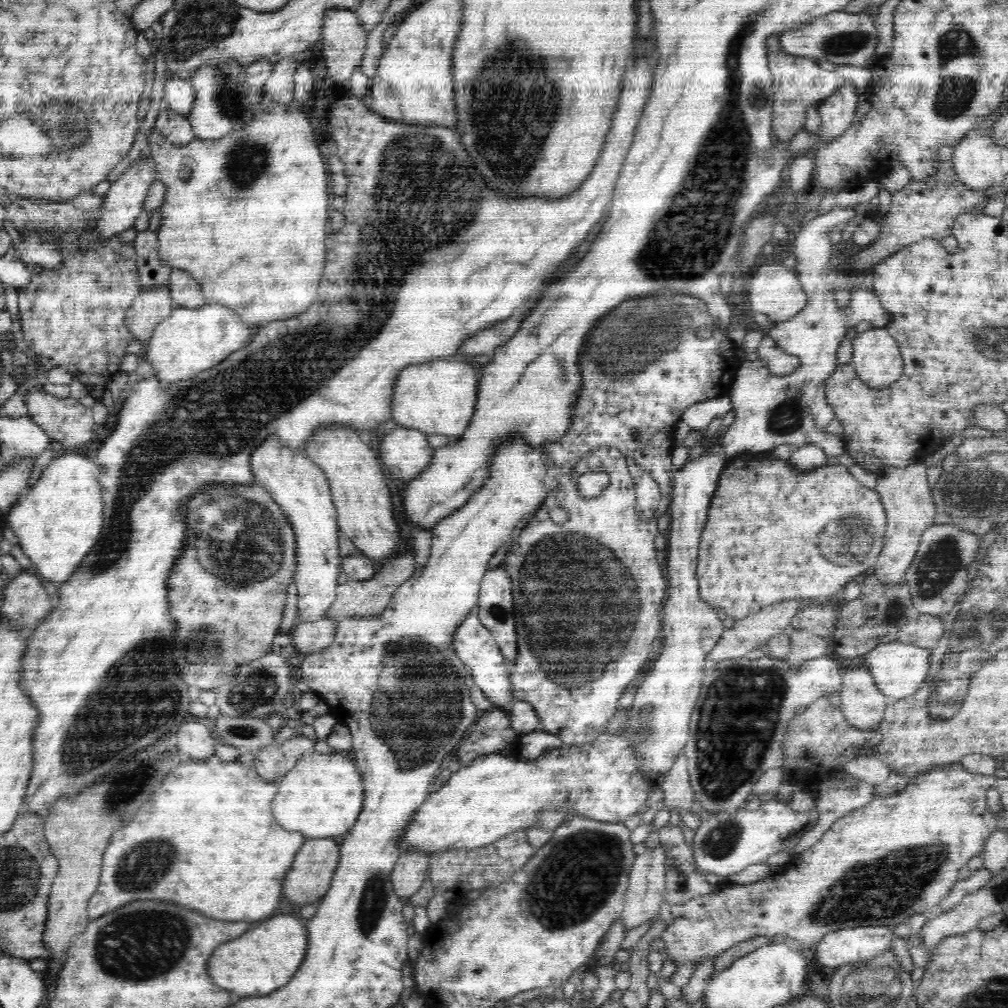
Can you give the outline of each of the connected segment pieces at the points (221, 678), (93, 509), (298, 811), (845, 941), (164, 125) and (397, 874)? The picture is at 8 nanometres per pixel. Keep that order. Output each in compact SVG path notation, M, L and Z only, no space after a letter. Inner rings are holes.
M254 482L214 485L194 495L183 508L188 538L168 580L170 617L177 626L173 658L186 684L212 690L234 680L234 674L242 664L271 652L282 622L287 589L296 572L297 544L282 507L274 502L270 492Z
M63 452L54 456L37 482L28 487L6 514L24 554L32 560L38 574L48 581L60 585L68 582L99 539L103 530L99 471L95 462L82 454Z
M306 752L282 777L282 782L277 784L278 794L272 802L274 818L282 828L302 832L306 838L312 839L338 836L352 828L364 802L362 776L352 760L338 754Z
M859 926L829 932L817 944L817 958L830 973L842 965L868 963L878 953L892 949L894 927Z
M163 107L156 118L154 130L159 137L172 145L186 145L197 140L186 116Z
M406 850L398 857L390 879L396 896L406 901L414 892L418 892L428 876L429 855L417 850Z

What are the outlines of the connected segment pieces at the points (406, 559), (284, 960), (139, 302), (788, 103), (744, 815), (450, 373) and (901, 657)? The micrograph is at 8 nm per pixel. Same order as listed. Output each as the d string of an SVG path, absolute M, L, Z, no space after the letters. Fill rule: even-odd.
M402 554L392 556L388 561L376 568L375 576L372 580L348 580L345 584L340 584L337 588L337 598L333 606L325 613L324 618L340 622L345 618L364 617L380 615L390 603L392 596L398 591L403 582L408 581L418 570L414 554Z
M278 914L264 924L252 928L250 932L242 934L236 940L220 944L214 958L212 958L212 978L222 988L232 988L236 994L248 996L264 996L282 984L286 984L294 972L298 970L304 960L308 944L307 928L304 924L290 916ZM230 950L244 950L244 952L230 952ZM248 950L248 952L246 952Z
M154 286L150 290L142 291L126 309L126 326L144 344L174 308L169 287Z
M768 50L767 59L774 86L772 131L780 141L790 141L802 131L810 106L818 106L826 98L834 96L834 93L846 83L852 83L860 94L867 93L873 79L871 71L864 66L838 65L835 70L827 71L812 59L772 50Z
M774 796L766 797L758 810L739 808L736 812L705 816L695 830L693 838L693 858L696 866L708 873L730 876L745 870L749 865L766 862L767 858L792 848L798 844L803 834L818 820L818 809L796 812L789 800L778 800Z
M434 360L404 368L396 380L391 419L400 427L460 438L465 433L476 404L478 378L470 364L458 360Z
M892 642L890 644L878 644L870 654L866 654L860 660L868 667L874 677L875 685L890 699L890 701L905 699L913 695L922 683L929 678L930 650L922 650L910 643Z

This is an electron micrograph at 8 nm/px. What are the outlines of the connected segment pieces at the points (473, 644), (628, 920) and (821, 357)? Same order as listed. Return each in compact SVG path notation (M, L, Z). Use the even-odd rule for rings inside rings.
M474 606L474 610L466 616L466 620L458 625L453 646L458 658L468 667L476 686L488 697L493 706L502 710L508 709L514 702L514 698L508 678L507 662L496 645L492 632L480 622L478 606Z
M660 844L655 848L638 850L630 870L625 903L620 916L626 932L638 925L651 922L658 916L660 904L665 900L664 894L666 892L666 866L664 862L666 862L666 851L662 849Z
M835 205L828 213L806 222L796 236L792 251L797 261L794 269L798 273L802 291L806 293L806 306L796 316L771 325L768 335L780 350L798 357L800 366L790 374L772 376L760 360L741 363L729 392L734 421L723 429L718 441L726 462L744 452L770 453L772 449L784 444L792 449L816 445L830 459L847 452L844 440L828 440L832 436L826 432L829 422L835 418L834 411L826 400L825 390L826 380L838 364L836 351L848 328L866 320L878 328L888 327L892 322L892 313L882 307L880 299L872 294L872 290L855 284L853 278L843 273L839 269L840 265L831 258L834 245L828 232L840 229L854 216L856 211L852 207ZM840 286L848 288L851 294L850 303L841 309L833 295Z

